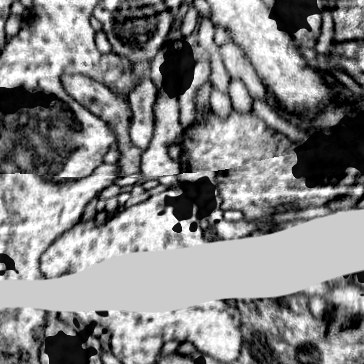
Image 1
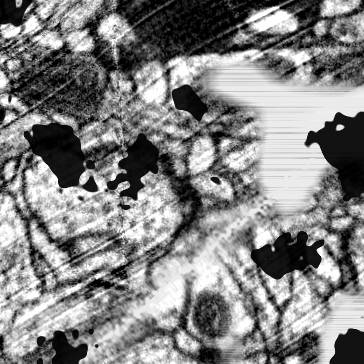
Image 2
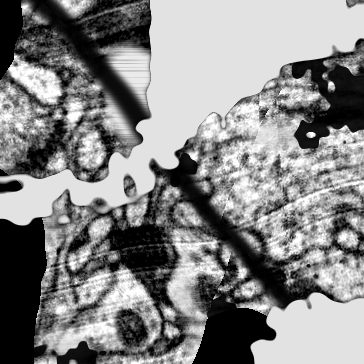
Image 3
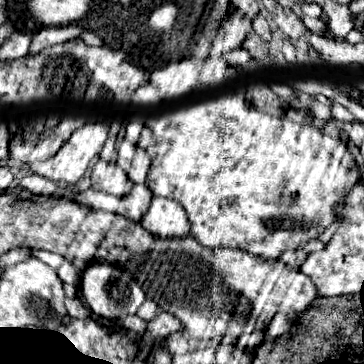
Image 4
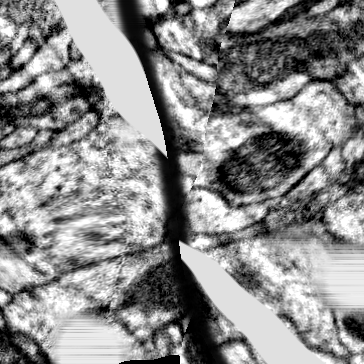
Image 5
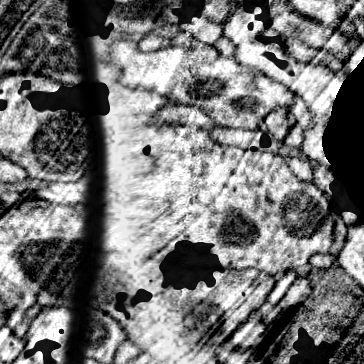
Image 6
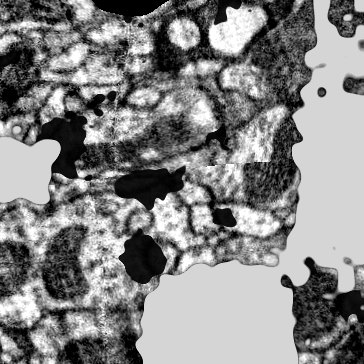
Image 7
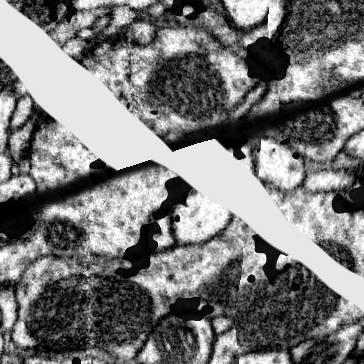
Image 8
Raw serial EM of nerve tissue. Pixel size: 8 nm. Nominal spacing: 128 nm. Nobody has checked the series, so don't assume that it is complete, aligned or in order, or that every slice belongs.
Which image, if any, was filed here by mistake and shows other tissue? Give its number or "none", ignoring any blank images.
1

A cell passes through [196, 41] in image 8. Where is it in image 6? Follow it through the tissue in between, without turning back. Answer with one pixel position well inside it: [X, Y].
[194, 75]

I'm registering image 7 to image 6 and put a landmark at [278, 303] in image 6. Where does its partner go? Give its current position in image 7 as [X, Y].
[20, 359]

